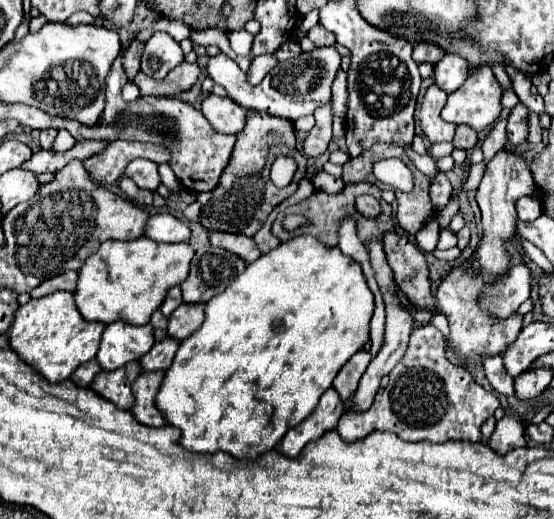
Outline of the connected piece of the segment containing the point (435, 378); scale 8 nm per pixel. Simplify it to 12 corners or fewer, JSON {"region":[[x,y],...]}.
{"region":[[413,330],[345,442],[479,442],[493,392],[447,362],[441,332]]}

